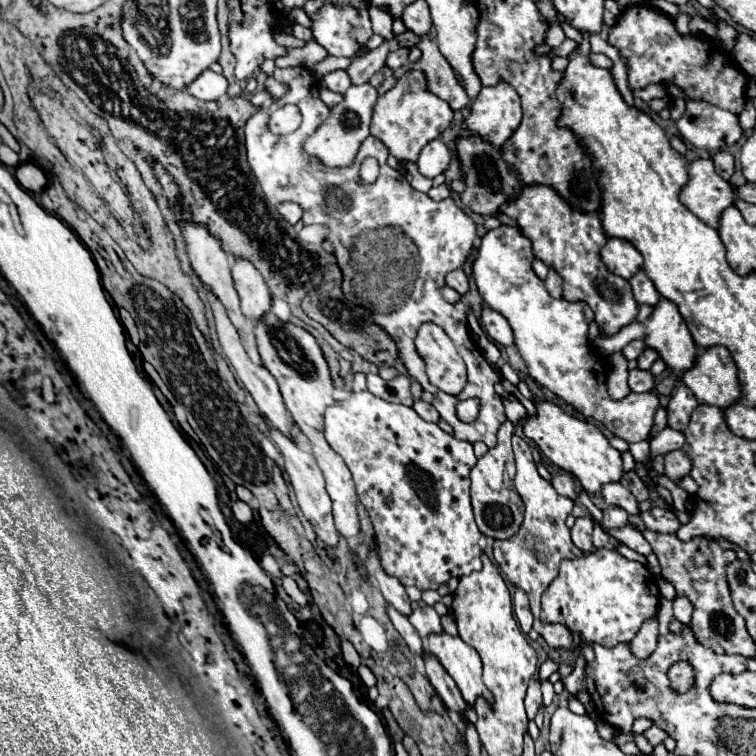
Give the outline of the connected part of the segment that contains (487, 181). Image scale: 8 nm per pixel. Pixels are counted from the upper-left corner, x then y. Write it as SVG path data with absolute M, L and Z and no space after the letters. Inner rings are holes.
M480 136L470 138L458 138L456 140L458 158L462 164L462 174L466 182L466 190L460 194L460 200L466 208L482 214L482 216L494 216L500 212L500 204L518 190L520 178L514 176L514 170L500 160L500 148L494 148L492 144L480 140Z

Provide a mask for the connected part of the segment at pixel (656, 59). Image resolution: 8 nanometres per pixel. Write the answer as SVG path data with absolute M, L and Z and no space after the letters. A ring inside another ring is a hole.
M628 6L610 30L608 42L628 58L628 84L632 90L648 84L676 84L686 96L708 100L728 112L740 114L746 102L746 76L728 60L724 50L704 36L682 36L674 22L650 6Z

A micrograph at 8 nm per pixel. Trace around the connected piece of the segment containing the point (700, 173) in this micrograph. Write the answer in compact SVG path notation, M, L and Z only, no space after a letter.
M696 158L690 162L688 184L680 190L680 202L708 226L716 228L716 216L728 204L734 204L734 192L728 182L716 176L710 158Z

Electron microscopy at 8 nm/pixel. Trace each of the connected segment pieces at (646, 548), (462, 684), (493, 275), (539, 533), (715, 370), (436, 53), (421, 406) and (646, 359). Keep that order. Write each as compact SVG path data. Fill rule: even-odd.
M624 526L624 528L609 529L607 533L609 536L616 538L616 540L624 542L628 548L636 550L636 552L638 552L638 554L642 554L642 556L648 556L648 554L652 552L650 544L644 540L642 532L640 532L640 530L636 530L636 528Z
M428 636L426 644L428 652L438 658L438 662L444 666L444 670L454 678L458 684L466 704L474 706L476 698L484 698L488 704L494 704L492 694L482 682L482 662L478 652L468 646L458 636Z
M500 224L482 236L472 264L472 276L480 296L492 310L508 320L516 348L526 362L530 376L584 416L602 422L614 436L620 436L626 442L646 440L654 424L654 412L660 406L658 396L654 392L630 392L618 402L608 396L606 382L604 378L598 378L596 370L602 362L590 352L586 336L588 326L594 320L594 312L584 302L552 298L544 282L534 274L532 260L530 240L522 236L518 228Z
M513 435L512 447L516 463L514 488L516 488L516 492L520 494L522 502L524 502L524 522L522 522L520 530L518 530L512 538L508 538L508 540L494 540L494 546L492 546L494 562L498 564L500 572L506 576L508 582L512 582L514 586L520 586L520 588L528 594L530 610L532 610L532 614L534 614L534 626L532 626L532 628L548 642L548 646L572 650L572 634L568 632L568 628L564 628L564 626L554 626L554 624L540 624L540 596L542 596L542 592L550 586L550 582L552 582L554 578L550 578L550 580L532 580L532 578L536 578L536 572L558 572L558 562L560 562L560 560L564 560L564 558L570 558L570 560L572 560L572 558L578 558L578 556L580 556L580 550L572 544L572 540L570 540L570 530L568 530L568 526L566 526L566 518L568 518L568 514L572 512L574 502L568 500L568 498L564 498L564 496L560 496L560 494L552 488L552 484L546 482L546 480L538 474L536 464L534 464L532 457L531 447L525 440L517 435ZM518 554L536 554L536 560L532 560L532 564L528 564L530 568L524 568L524 572L518 572L518 560L520 560Z
M724 346L700 350L696 366L688 370L682 382L694 392L700 404L726 410L742 398L736 364Z
M422 36L418 48L422 50L422 58L412 66L426 74L428 90L438 98L446 100L452 110L462 110L470 104L466 90L458 84L456 74L442 52L436 48L436 42L430 36Z
M418 400L418 402L414 402L412 408L414 408L416 414L418 414L422 420L426 420L426 422L438 422L438 420L440 420L440 416L438 416L436 408L432 408L432 404L426 404L426 402Z
M646 348L640 356L638 356L638 368L640 370L650 370L652 362L658 358L658 354L652 350L652 348Z

